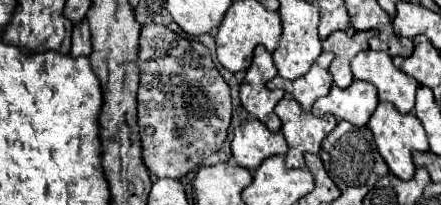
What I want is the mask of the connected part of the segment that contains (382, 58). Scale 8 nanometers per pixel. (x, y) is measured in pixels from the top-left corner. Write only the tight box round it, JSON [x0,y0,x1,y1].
[351,49,417,113]

